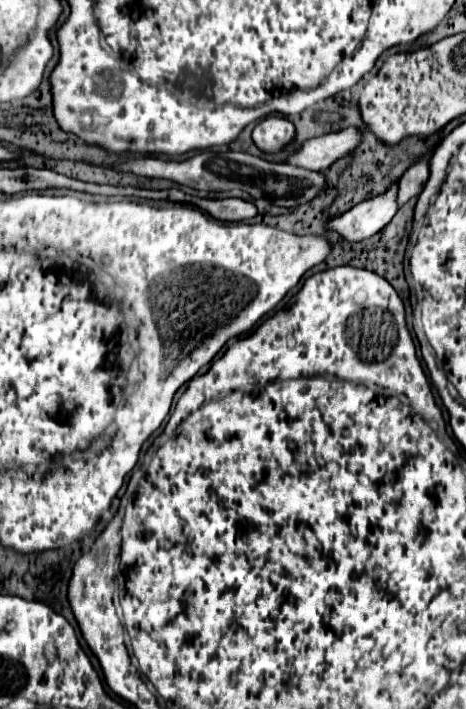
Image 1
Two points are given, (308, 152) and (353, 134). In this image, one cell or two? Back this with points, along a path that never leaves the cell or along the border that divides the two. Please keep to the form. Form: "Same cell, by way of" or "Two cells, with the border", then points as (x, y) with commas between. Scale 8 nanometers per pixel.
Same cell, by way of (330, 142)

